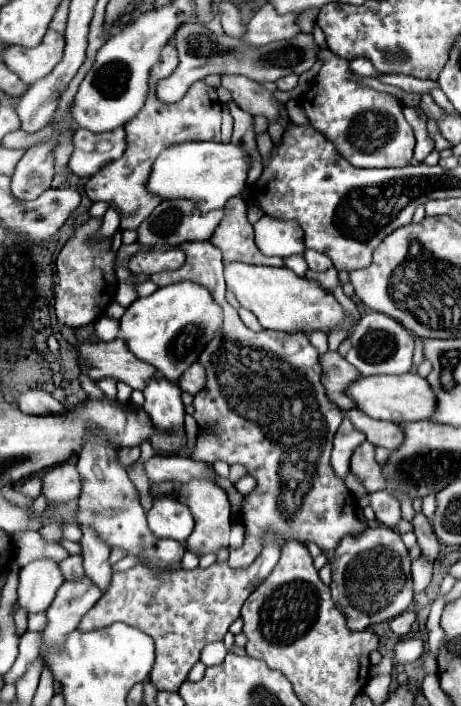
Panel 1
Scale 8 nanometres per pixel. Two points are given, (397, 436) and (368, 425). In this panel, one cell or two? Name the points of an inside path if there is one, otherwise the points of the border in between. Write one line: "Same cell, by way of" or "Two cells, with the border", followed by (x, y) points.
Same cell, by way of (385, 430)

